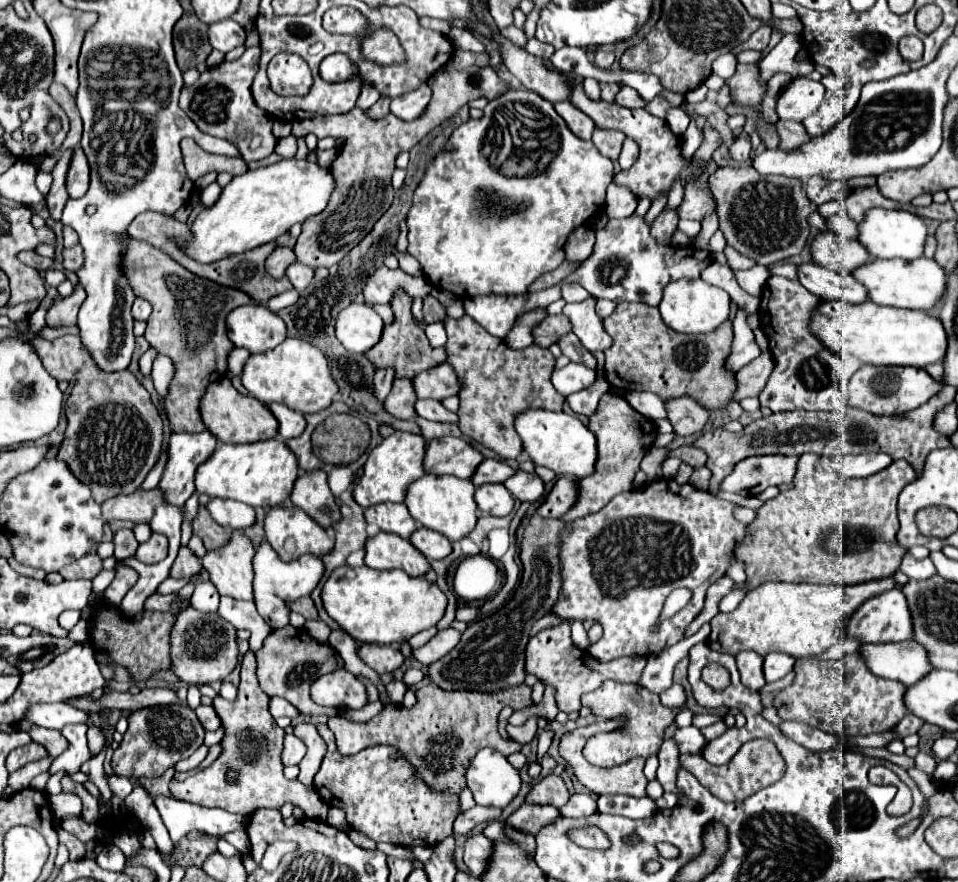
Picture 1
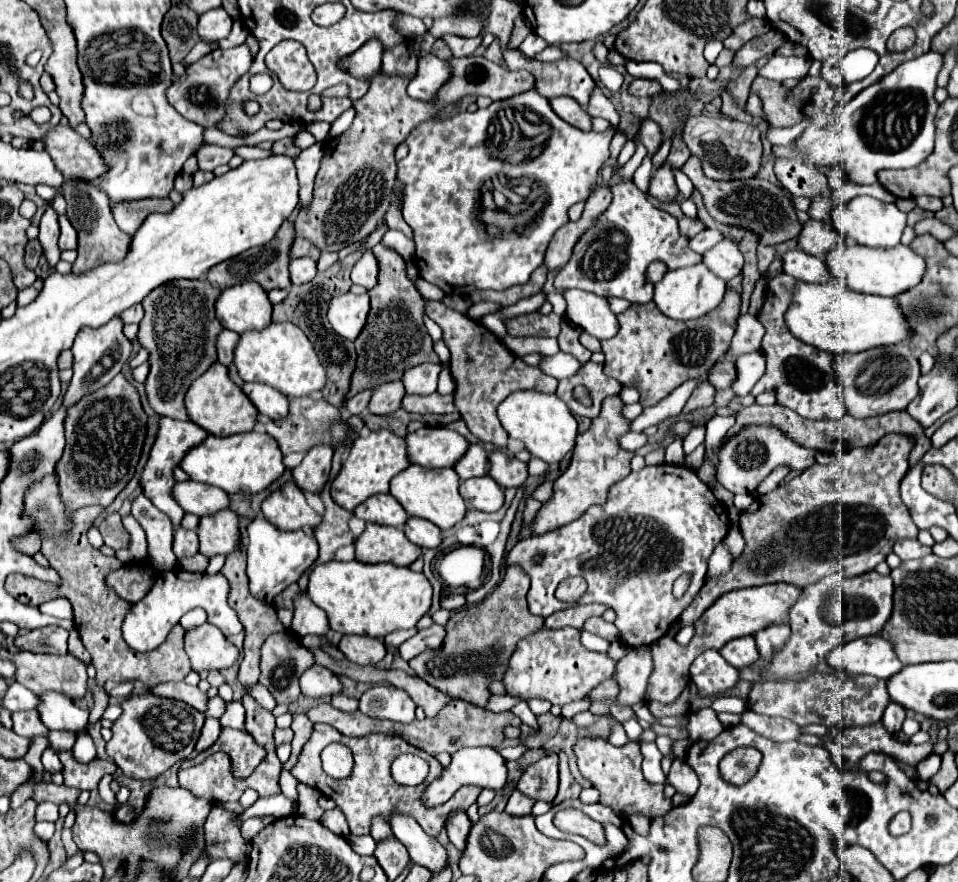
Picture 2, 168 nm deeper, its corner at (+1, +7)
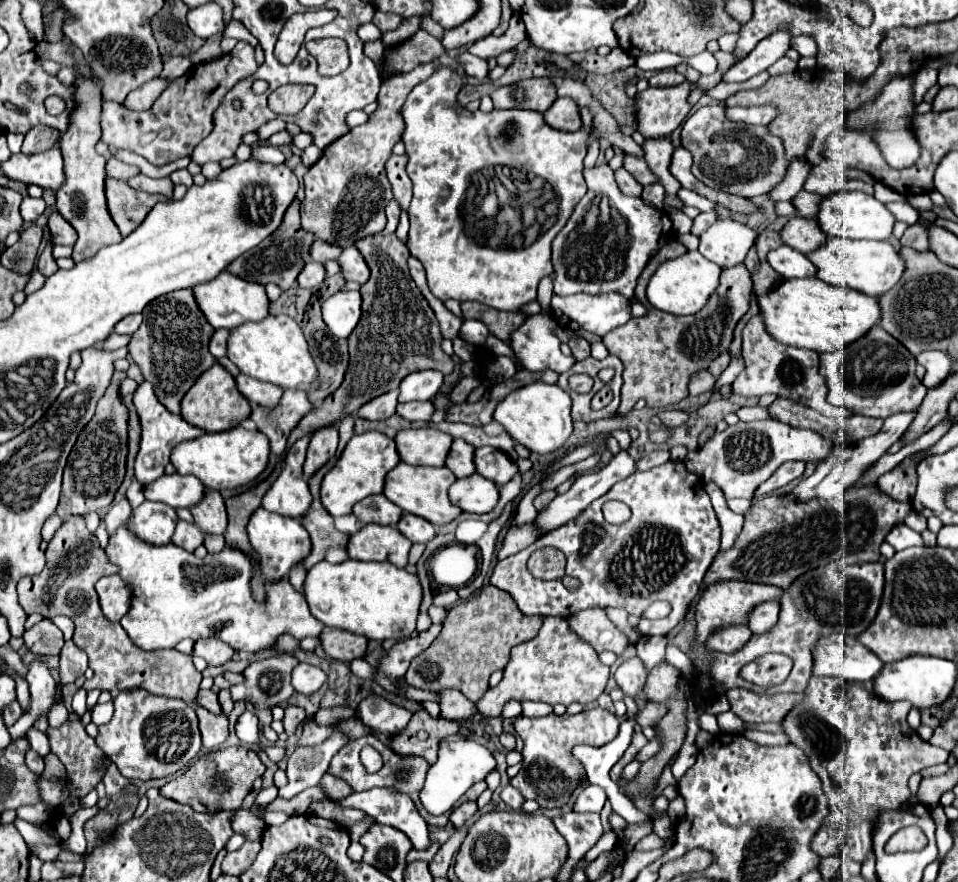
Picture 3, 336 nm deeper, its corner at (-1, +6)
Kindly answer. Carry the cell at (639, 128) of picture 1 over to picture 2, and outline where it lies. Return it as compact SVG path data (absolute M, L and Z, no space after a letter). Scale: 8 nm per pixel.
M644 118L644 120L642 120L642 126L640 126L640 140L642 140L642 144L646 146L648 154L652 156L652 154L656 152L656 148L660 146L660 142L662 142L662 134L660 134L658 124L654 124L652 120Z

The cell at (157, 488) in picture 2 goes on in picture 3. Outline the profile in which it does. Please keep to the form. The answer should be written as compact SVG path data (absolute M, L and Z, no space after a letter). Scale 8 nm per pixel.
M144 381L142 385L138 385L138 389L134 393L134 405L136 405L140 421L142 421L142 441L140 441L140 451L138 451L134 469L136 469L138 481L144 487L148 487L152 481L156 481L158 477L164 475L164 467L170 463L170 453L172 453L172 449L178 443L196 439L196 437L204 435L206 431L202 431L202 429L186 423L180 415L174 415L174 413L166 411L164 405L156 399L156 395L152 391L152 385L148 381Z

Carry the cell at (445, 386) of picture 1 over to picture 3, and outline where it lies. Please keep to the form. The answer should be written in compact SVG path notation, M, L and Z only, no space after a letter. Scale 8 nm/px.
M438 371L410 373L408 377L404 377L400 385L400 403L432 399L438 393L442 381L444 381L444 375Z

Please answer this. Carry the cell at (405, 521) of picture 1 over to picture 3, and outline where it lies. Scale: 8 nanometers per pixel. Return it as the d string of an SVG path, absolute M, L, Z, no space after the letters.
M380 493L380 495L370 495L362 499L358 505L354 505L354 515L362 523L378 523L378 525L396 527L404 511L398 505L390 503L390 499L384 493Z

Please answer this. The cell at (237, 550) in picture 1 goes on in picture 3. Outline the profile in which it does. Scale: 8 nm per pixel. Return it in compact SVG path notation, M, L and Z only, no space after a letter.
M206 491L206 497L202 503L198 503L194 509L190 509L194 515L194 525L208 535L224 535L228 527L228 513L224 507L224 499L220 493Z

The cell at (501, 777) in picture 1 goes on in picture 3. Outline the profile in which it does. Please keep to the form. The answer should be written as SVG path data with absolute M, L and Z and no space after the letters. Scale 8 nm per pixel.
M472 739L442 745L438 751L438 761L432 765L432 769L426 775L426 785L420 791L420 801L430 815L442 815L450 811L474 783L484 781L486 775L492 773L494 769L496 769L496 759L492 757L492 753Z

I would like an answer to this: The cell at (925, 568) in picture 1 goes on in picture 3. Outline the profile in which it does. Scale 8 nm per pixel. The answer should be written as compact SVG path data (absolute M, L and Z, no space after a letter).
M898 525L898 529L890 531L888 537L886 537L886 541L888 541L896 551L902 551L902 549L908 549L908 547L920 547L920 545L924 545L920 533L912 531L912 529L906 527L906 525Z

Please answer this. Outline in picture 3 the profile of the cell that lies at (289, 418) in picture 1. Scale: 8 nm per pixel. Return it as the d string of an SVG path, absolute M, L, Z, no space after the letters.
M242 373L236 377L236 383L238 383L240 393L246 397L253 408L262 406L272 409L280 403L282 389L278 389L274 383L264 383L264 381L246 377Z

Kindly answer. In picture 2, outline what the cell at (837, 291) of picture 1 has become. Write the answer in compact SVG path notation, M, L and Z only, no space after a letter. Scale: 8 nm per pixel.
M798 248L782 254L782 266L784 266L786 274L794 276L796 280L808 282L808 284L824 284L824 282L834 280L834 276L828 272L824 260L804 254Z

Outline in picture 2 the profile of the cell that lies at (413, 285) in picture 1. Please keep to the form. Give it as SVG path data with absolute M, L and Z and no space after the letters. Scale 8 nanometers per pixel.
M364 252L360 256L360 260L356 260L350 278L352 278L354 284L360 284L364 288L372 288L376 284L376 278L378 278L378 262L376 262L376 258L374 258L372 252Z

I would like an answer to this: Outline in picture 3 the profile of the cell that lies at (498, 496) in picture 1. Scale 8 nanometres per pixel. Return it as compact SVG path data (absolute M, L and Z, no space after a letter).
M474 473L470 477L458 479L450 487L450 499L462 511L488 513L496 507L498 499L500 499L500 491L498 491L496 483L492 483L490 479Z

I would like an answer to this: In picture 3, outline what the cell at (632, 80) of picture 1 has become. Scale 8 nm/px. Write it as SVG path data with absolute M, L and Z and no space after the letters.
M778 29L778 33L772 33L764 41L760 41L754 51L744 57L744 61L738 61L734 67L730 67L720 81L732 83L732 81L746 81L754 77L760 71L766 71L772 63L776 63L790 47L790 35L784 29Z

